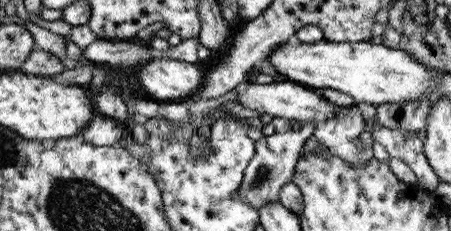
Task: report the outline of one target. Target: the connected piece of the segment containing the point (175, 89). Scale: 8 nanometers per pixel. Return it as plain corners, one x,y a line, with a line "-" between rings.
161,58
139,68
141,85
156,101
187,100
201,85
203,73
195,64
175,58

